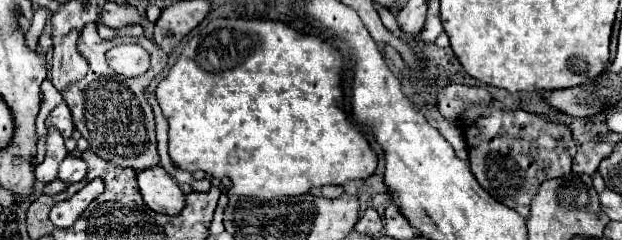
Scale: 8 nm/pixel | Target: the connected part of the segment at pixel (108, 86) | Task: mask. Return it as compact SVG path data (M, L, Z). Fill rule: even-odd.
M88 23L80 31L78 53L88 61L88 75L82 81L74 83L72 89L64 91L62 99L70 107L74 125L82 133L82 137L86 137L86 141L90 143L90 149L96 151L96 155L102 155L106 161L112 161L122 167L132 167L136 171L158 165L160 157L156 151L154 113L152 113L150 103L144 97L144 91L148 89L150 81L166 67L168 55L144 35L142 37L116 37L112 41L104 41L98 35L96 23ZM120 43L136 43L152 55L152 65L142 77L126 79L124 75L114 73L110 65L106 63L106 51Z

